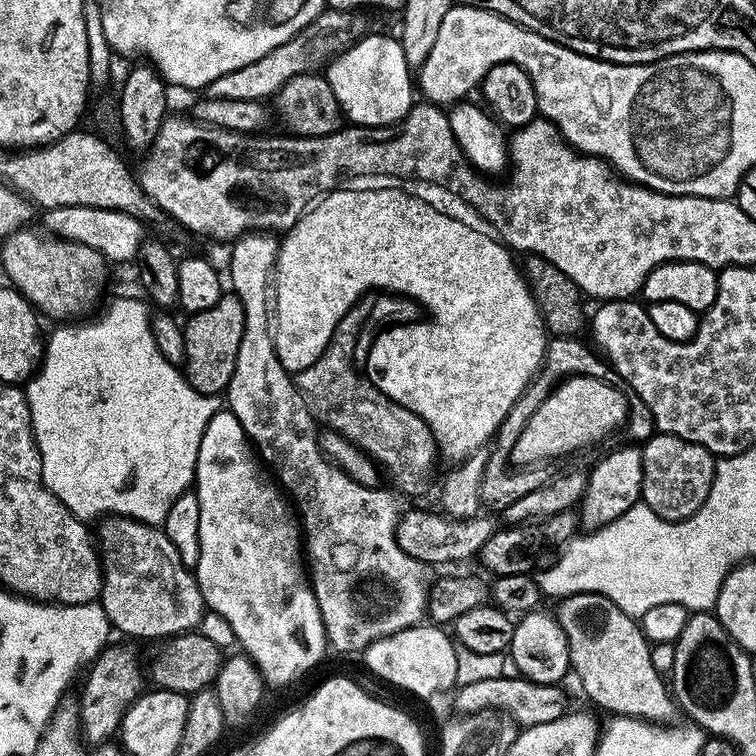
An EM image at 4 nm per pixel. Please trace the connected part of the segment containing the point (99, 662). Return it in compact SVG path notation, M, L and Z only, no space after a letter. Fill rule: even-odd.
M105 647L92 661L83 677L84 689L80 692L80 700L78 699L80 735L89 745L92 743L92 746L111 741L117 735L126 710L142 692L140 672L136 669L135 662L128 657L126 649L112 647Z

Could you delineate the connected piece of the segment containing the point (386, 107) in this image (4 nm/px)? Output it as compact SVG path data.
M380 34L361 37L324 70L341 112L349 123L357 127L397 125L414 105L414 84L410 82L412 72L405 60L405 51L400 42L387 34Z

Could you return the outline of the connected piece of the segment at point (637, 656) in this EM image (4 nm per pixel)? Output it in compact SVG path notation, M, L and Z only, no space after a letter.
M597 595L567 597L558 611L566 635L570 664L580 675L584 692L608 714L631 716L664 726L678 716L678 705L665 677L654 670L650 641L644 629L618 606Z

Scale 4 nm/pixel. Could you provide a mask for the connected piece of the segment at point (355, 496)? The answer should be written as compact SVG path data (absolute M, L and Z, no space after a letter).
M251 231L240 237L231 245L232 253L228 256L228 276L232 279L231 291L242 302L242 310L244 311L244 329L242 330L242 343L238 346L238 362L234 362L234 374L228 383L226 399L228 399L227 407L238 418L238 422L242 422L242 430L246 430L249 441L254 445L255 451L258 453L259 459L271 471L276 471L280 475L279 483L282 485L283 491L290 494L291 499L298 505L299 515L302 517L302 532L306 537L306 556L309 560L312 559L312 568L316 571L315 590L316 601L320 607L322 614L322 622L324 623L324 633L328 635L329 645L334 649L337 648L340 652L360 652L363 653L369 645L375 643L376 640L382 640L386 636L393 636L396 632L405 632L408 628L415 628L417 624L425 619L426 609L430 599L430 584L424 581L425 565L416 561L412 557L408 557L396 541L396 527L399 526L402 515L402 507L400 508L401 497L395 491L384 488L367 488L364 484L359 484L352 476L347 476L340 468L335 468L332 464L327 464L324 461L324 452L320 449L320 440L316 437L316 427L318 421L310 414L307 409L306 402L303 401L302 394L296 389L296 382L293 373L287 372L283 368L282 363L278 360L278 354L275 352L275 342L273 340L273 321L270 319L270 281L274 276L274 269L277 262L278 240L275 235L265 234L263 231Z

